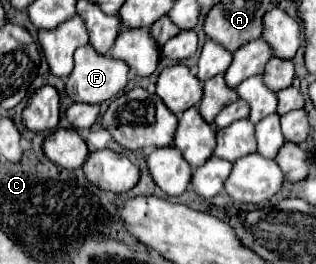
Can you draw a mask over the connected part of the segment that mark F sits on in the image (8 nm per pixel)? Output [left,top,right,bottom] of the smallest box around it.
[66,45,130,103]

